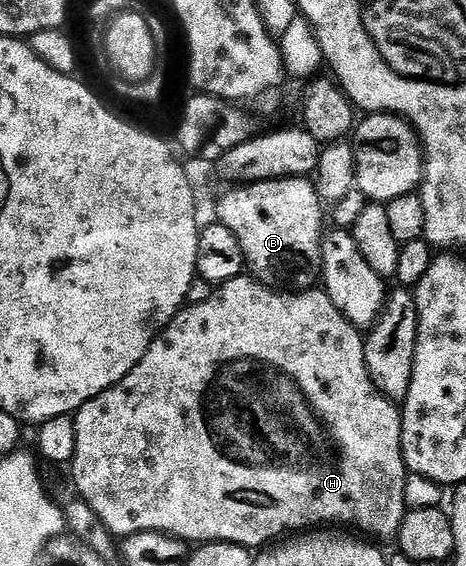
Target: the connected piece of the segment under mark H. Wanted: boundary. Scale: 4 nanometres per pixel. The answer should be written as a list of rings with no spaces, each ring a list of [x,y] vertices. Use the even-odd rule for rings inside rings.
[[[243,273],[221,284],[215,291],[218,292],[211,299],[191,302],[183,307],[155,339],[136,369],[128,373],[128,377],[124,377],[112,389],[92,397],[92,401],[85,403],[73,416],[76,425],[76,453],[72,460],[74,483],[78,486],[77,494],[94,511],[97,522],[117,537],[161,531],[190,545],[236,543],[247,549],[265,548],[281,540],[287,533],[302,533],[307,529],[334,525],[330,523],[351,523],[375,535],[370,536],[375,540],[386,539],[389,535],[390,538],[397,536],[408,510],[408,468],[402,455],[402,413],[399,404],[387,399],[372,381],[366,364],[363,332],[346,320],[344,313],[336,309],[330,296],[322,289],[298,289],[291,293],[260,283]]]

